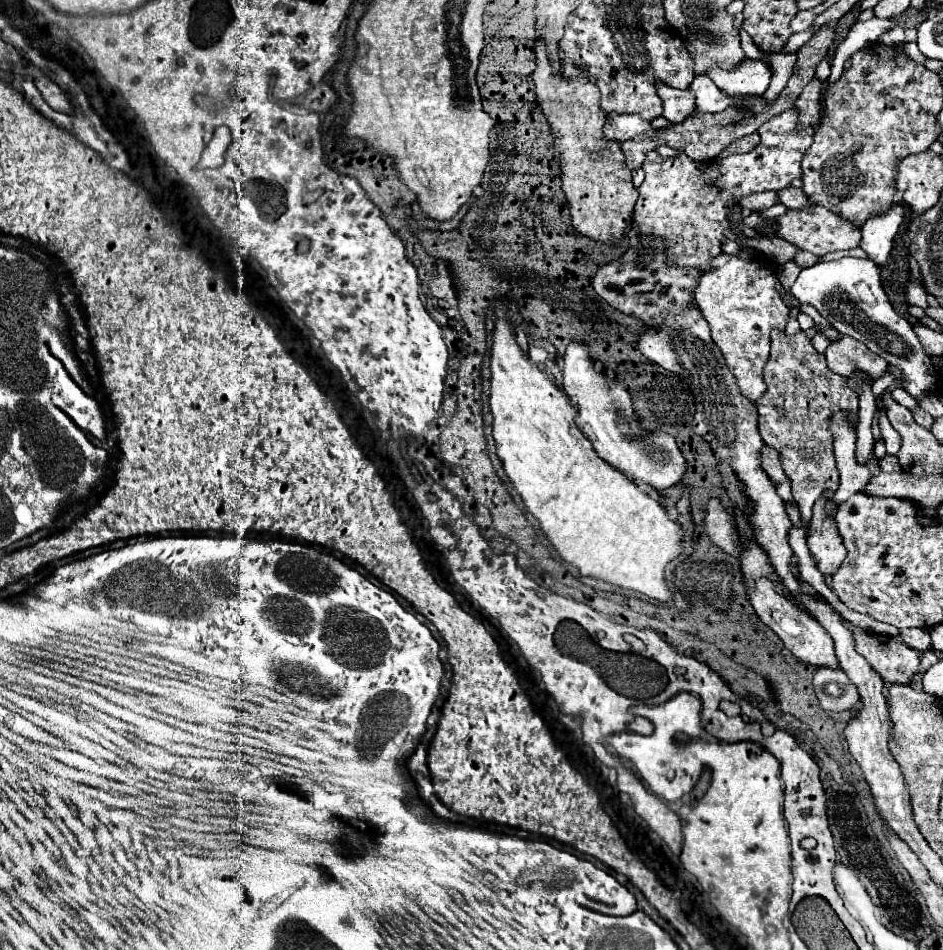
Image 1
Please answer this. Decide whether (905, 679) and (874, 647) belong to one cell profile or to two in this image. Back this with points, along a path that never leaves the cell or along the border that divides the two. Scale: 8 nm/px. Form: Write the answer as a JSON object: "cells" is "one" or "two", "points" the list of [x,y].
{"cells":"one","points":[[882,670]]}

